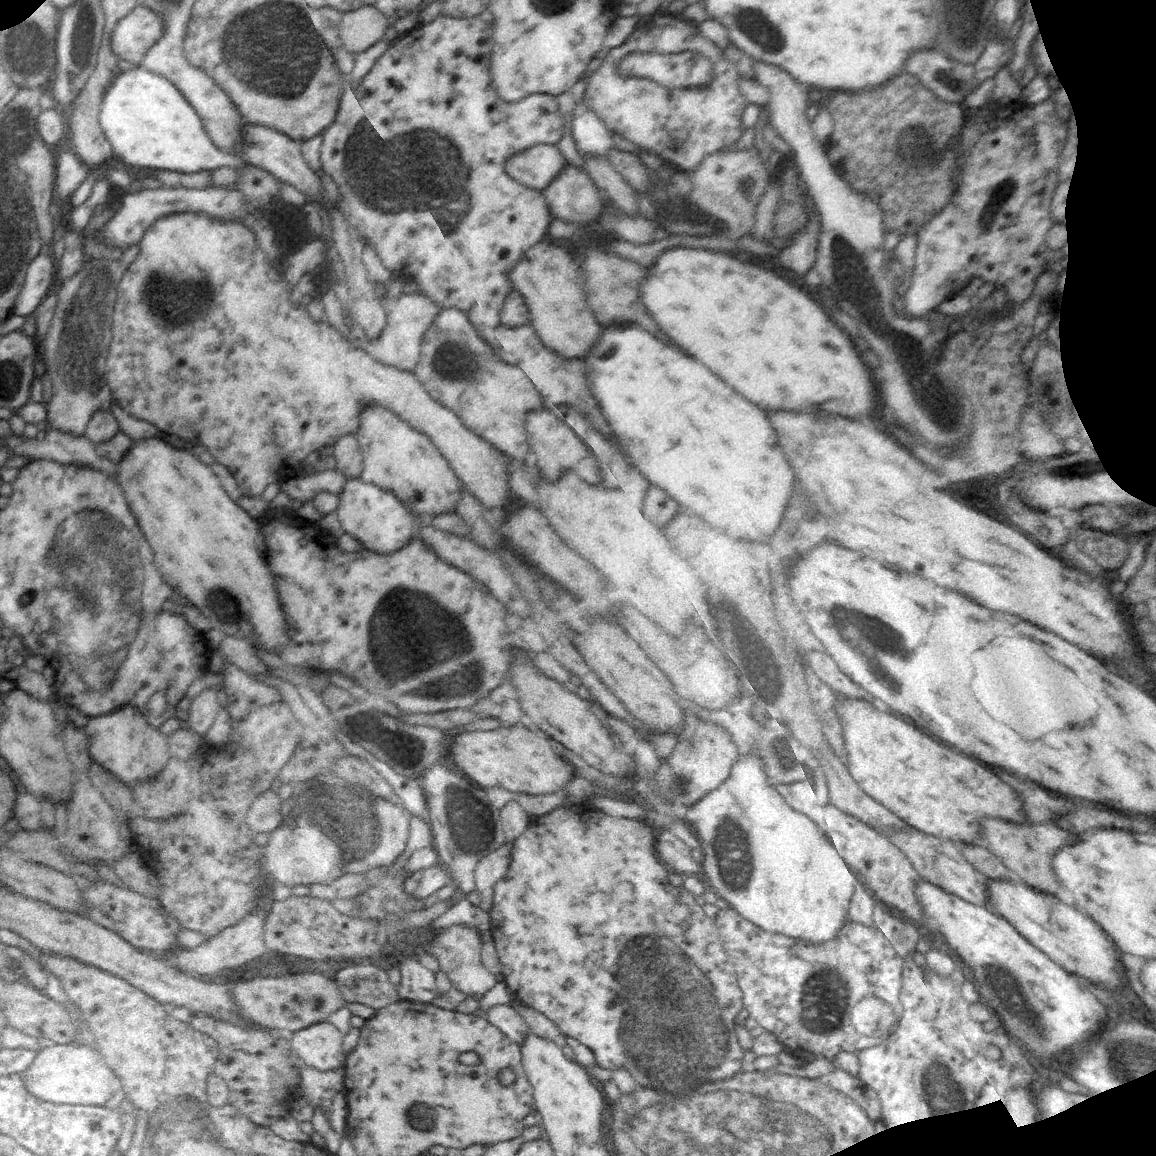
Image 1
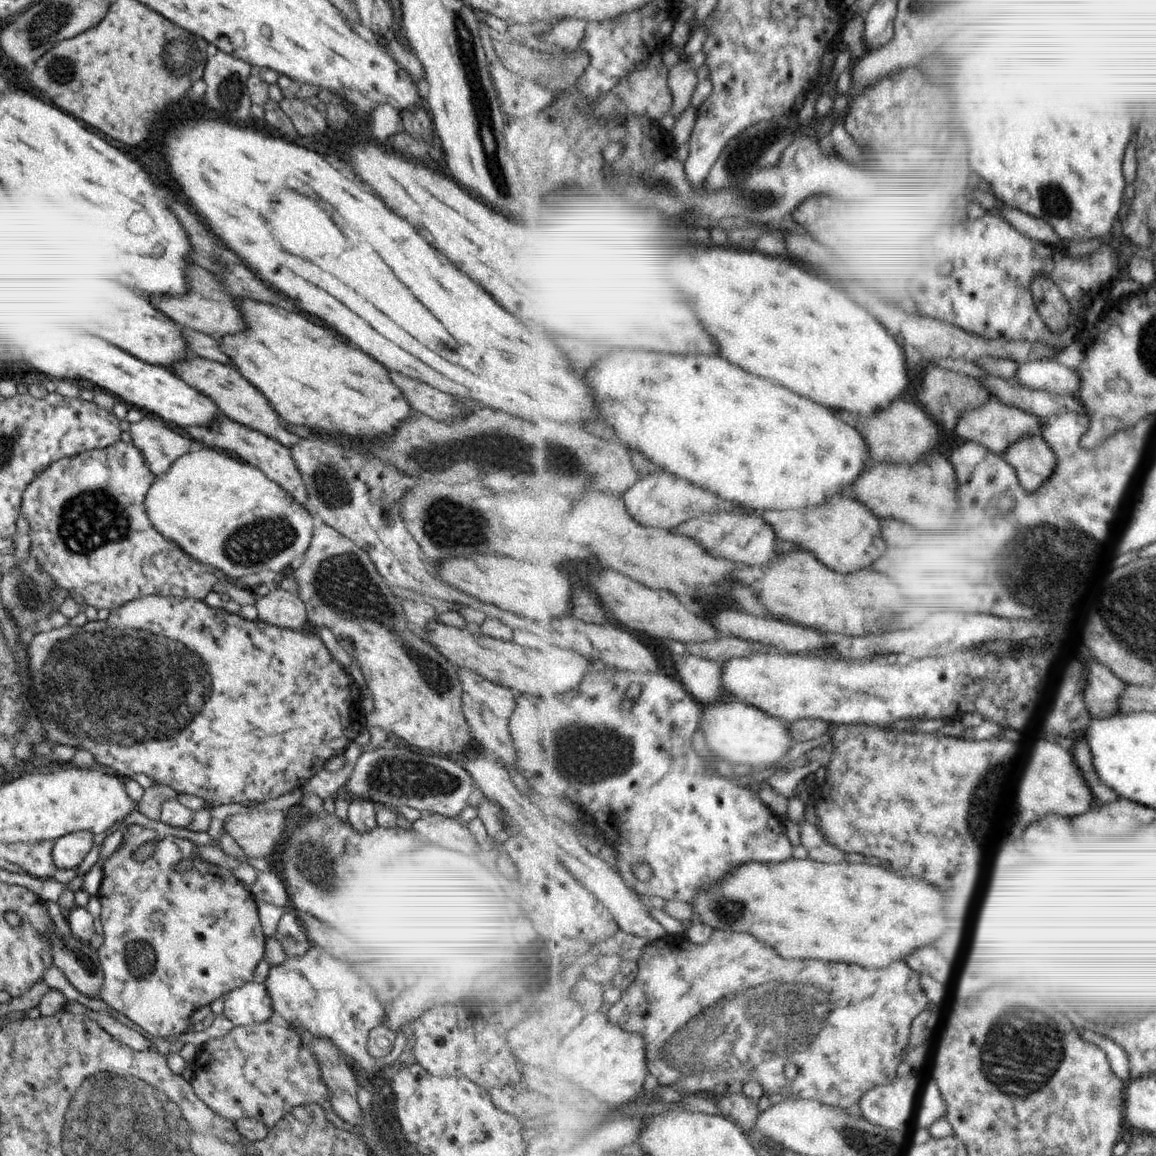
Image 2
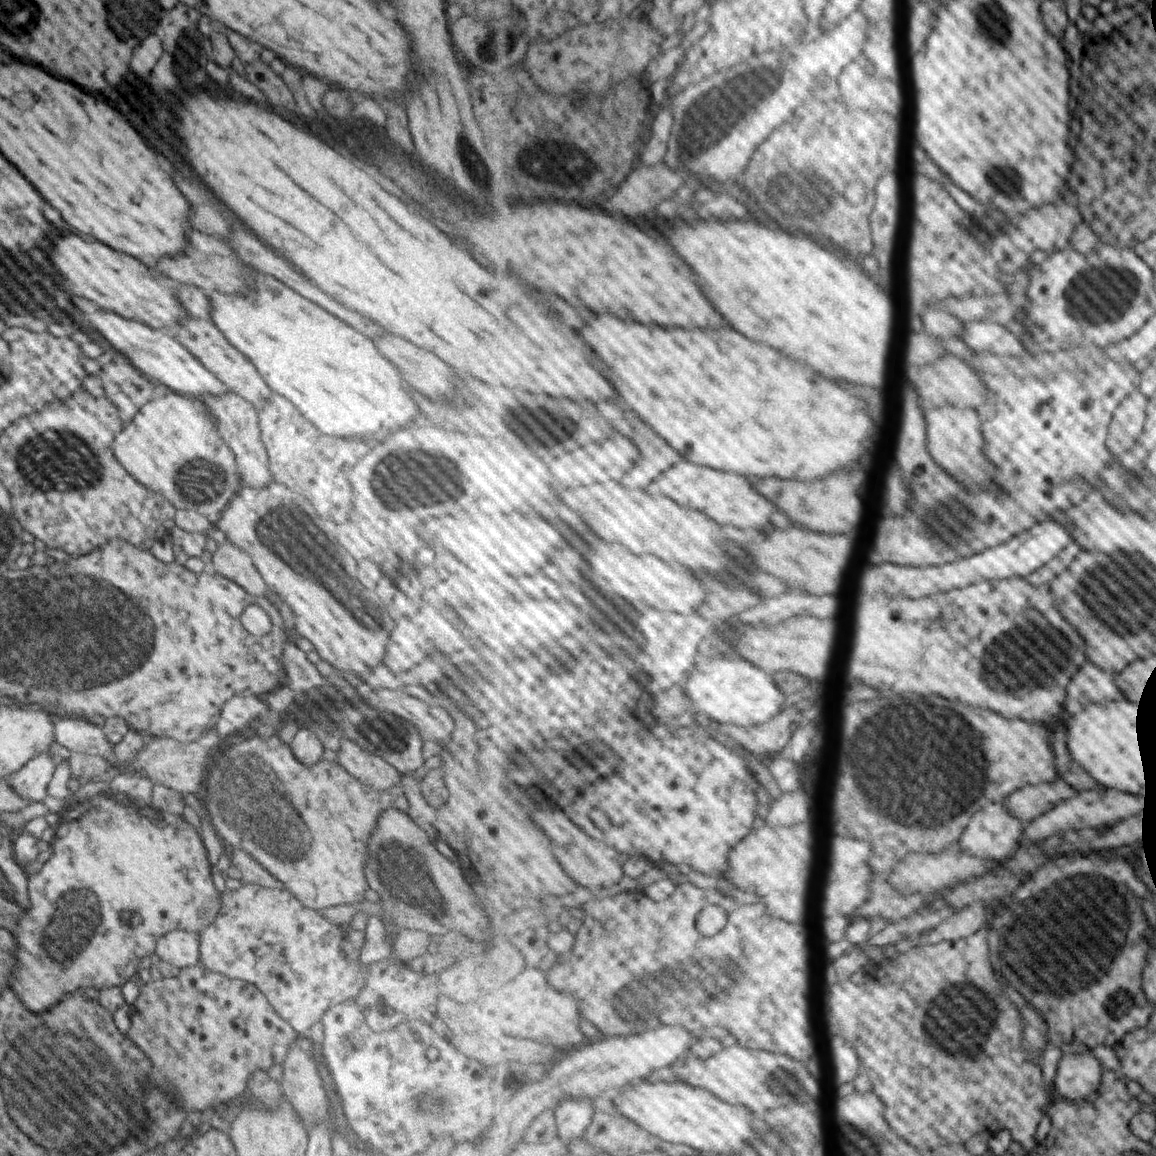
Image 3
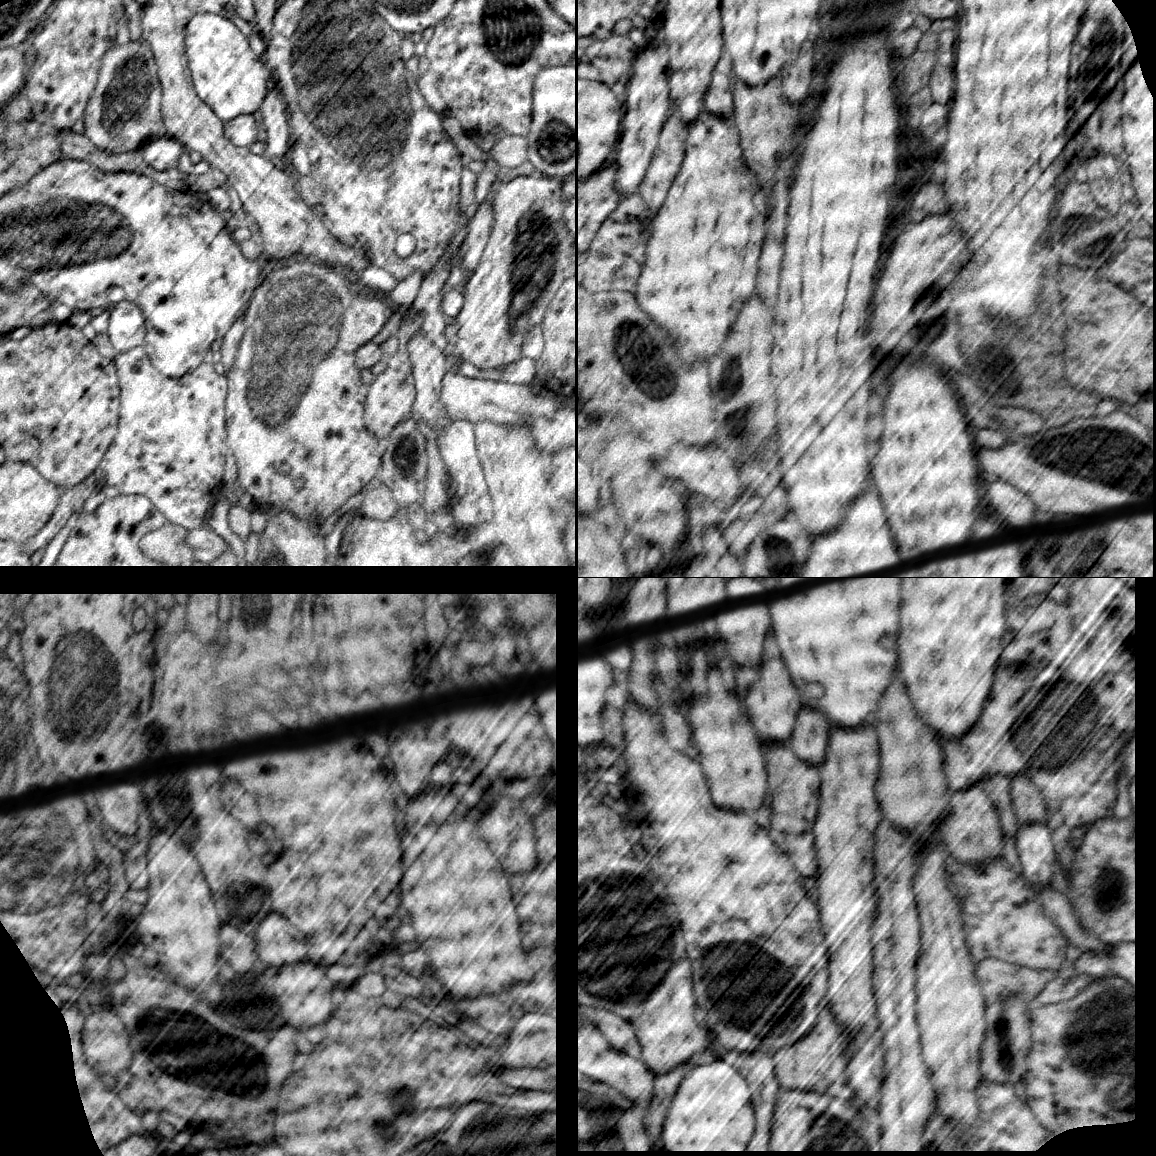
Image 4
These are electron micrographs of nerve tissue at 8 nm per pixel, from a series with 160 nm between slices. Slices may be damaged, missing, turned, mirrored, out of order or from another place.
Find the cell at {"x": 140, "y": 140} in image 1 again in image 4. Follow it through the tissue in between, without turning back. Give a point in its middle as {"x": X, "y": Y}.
{"x": 712, "y": 1123}

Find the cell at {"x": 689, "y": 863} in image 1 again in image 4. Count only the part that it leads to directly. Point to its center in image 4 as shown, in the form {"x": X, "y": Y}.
{"x": 473, "y": 246}

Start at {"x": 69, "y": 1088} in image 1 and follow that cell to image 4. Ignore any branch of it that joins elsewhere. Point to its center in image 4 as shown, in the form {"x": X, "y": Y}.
{"x": 14, "y": 501}

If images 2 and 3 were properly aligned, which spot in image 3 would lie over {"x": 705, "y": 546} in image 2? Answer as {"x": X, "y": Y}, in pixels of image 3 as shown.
{"x": 664, "y": 501}

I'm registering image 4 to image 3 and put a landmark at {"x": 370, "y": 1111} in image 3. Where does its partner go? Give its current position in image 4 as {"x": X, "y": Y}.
{"x": 47, "y": 613}

